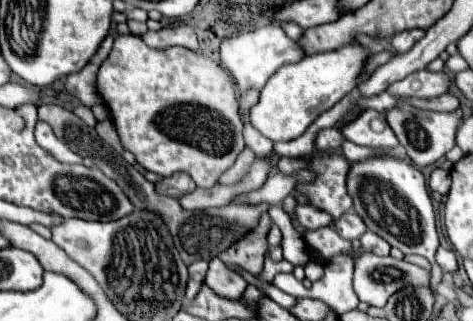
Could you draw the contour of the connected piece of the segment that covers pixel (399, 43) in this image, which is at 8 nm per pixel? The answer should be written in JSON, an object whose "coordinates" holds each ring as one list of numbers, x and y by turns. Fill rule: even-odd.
{"coordinates":[[414,28,414,30,406,30,406,32,402,32,402,34,392,36,390,42,392,42,392,46,394,46,398,52,406,52,406,50,410,50,410,48,414,46,414,42,418,42,418,38,422,38,422,34,424,34,424,30]]}

